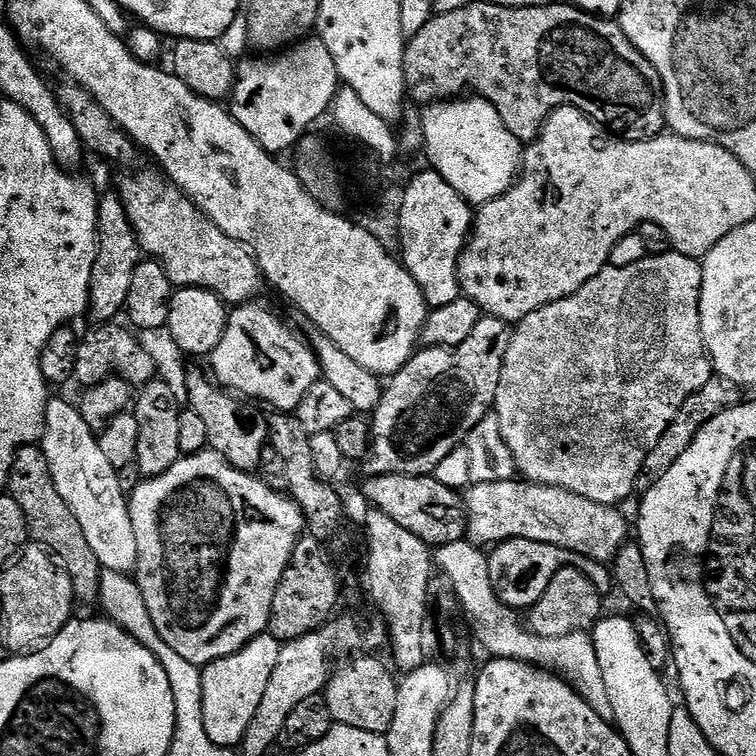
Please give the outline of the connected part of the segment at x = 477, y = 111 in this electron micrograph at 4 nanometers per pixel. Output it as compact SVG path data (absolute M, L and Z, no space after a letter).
M453 98L423 109L424 130L419 109L410 108L404 116L402 140L412 152L424 140L428 151L431 171L438 173L446 182L462 194L473 206L496 200L512 187L522 160L522 141L506 130L506 122L490 102L479 98Z

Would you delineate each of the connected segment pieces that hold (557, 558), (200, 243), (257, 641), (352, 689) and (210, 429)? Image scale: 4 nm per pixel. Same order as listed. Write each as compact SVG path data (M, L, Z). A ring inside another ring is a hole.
M508 539L502 544L495 545L488 554L488 577L491 588L499 601L515 612L525 611L537 604L554 574L562 568L574 568L586 575L602 596L608 596L608 593L614 590L614 577L607 565L564 547L552 546L546 542L533 542L530 539Z
M136 172L118 187L141 249L163 266L177 289L205 288L228 306L255 301L262 285L256 257L245 244L218 230L167 176L156 172Z
M271 634L258 635L236 652L217 655L211 664L203 665L201 710L210 742L230 749L243 742L250 721L262 702L266 682L270 682L270 674L274 674L281 647L281 641L275 640Z
M363 656L356 658L361 660L353 659L352 668L342 669L340 676L338 672L328 677L322 699L336 724L384 734L394 718L394 706L398 702L398 680L392 677L391 667L388 669L382 661L372 656Z
M194 370L188 372L189 400L187 407L196 412L198 418L202 418L203 424L206 425L208 448L222 458L226 458L226 462L230 462L230 466L243 472L255 473L260 459L264 456L264 448L266 452L266 445L269 443L269 421L265 417L260 417L252 409L255 407L251 403L237 398L233 393L221 388L215 379L205 376Z

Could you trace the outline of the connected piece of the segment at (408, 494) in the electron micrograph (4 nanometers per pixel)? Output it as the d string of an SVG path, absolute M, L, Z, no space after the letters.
M382 474L365 479L364 496L377 512L386 514L410 530L422 543L439 546L465 539L468 530L468 510L464 506L464 496L450 486L442 486L435 475L407 476L406 474Z

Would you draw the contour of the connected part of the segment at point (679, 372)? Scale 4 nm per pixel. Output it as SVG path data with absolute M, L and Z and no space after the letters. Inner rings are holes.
M669 250L660 256L647 255L643 260L634 262L634 266L606 267L574 294L558 302L550 302L519 320L512 328L510 346L506 346L506 358L502 362L502 374L498 378L494 414L498 418L498 426L502 426L502 438L506 438L506 446L510 446L510 454L514 454L517 473L523 479L530 484L545 484L551 488L570 490L582 498L590 498L590 502L623 505L623 500L635 490L636 479L641 479L650 450L654 450L658 438L666 434L666 426L674 422L674 414L678 414L682 402L686 402L690 394L702 390L702 386L706 386L706 382L713 379L712 361L708 358L708 351L702 338L701 290L701 261L683 256L675 250Z

